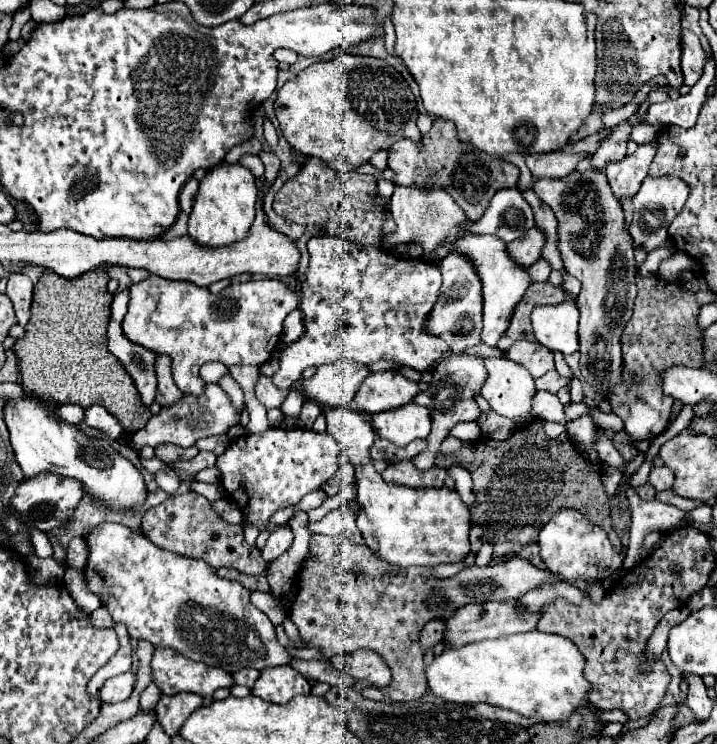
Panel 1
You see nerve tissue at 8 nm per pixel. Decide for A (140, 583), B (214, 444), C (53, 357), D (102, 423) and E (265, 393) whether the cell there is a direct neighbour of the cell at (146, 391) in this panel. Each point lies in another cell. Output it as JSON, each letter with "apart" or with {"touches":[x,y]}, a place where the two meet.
{"A":"apart","B":"apart","C":{"touches":[118,359]},"D":"apart","E":"apart"}

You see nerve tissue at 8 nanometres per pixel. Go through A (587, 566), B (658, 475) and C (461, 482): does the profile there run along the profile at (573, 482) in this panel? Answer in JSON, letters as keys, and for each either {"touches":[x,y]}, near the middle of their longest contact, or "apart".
{"A":{"touches":[588,520]},"B":"apart","C":{"touches":[471,479]}}

